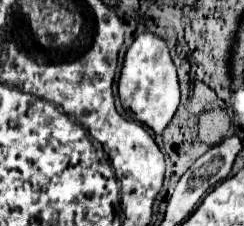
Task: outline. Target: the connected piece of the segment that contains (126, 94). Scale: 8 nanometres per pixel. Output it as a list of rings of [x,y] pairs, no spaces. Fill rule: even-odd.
[[[150,31],[140,33],[134,43],[128,47],[122,75],[118,83],[118,95],[122,107],[132,113],[132,117],[144,125],[148,125],[154,133],[162,133],[170,119],[174,117],[180,103],[180,87],[174,61],[170,57],[170,49],[166,41]]]

